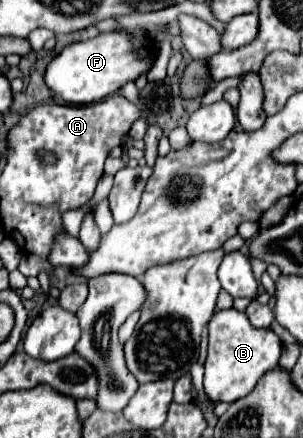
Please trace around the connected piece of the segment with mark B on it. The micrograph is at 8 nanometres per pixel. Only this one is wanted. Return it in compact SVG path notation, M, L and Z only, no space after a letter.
M235 308L219 310L209 322L209 348L203 380L205 394L213 402L235 402L241 396L247 396L257 386L257 380L277 366L281 350L281 340L271 328L253 328L245 312Z

